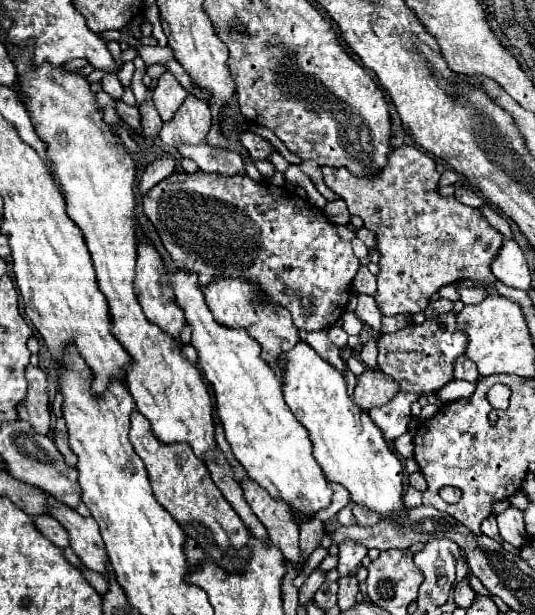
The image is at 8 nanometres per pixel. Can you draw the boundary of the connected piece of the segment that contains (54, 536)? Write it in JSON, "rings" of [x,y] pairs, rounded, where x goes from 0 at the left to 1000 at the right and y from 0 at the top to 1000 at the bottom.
{"rings":[[[73,837],[73,841],[58,841],[58,844],[62,844],[69,863],[80,867],[80,870],[99,883],[99,886],[107,886],[107,889],[125,889],[125,886],[129,886],[121,860],[118,860],[118,857],[114,857],[99,841]]]}

